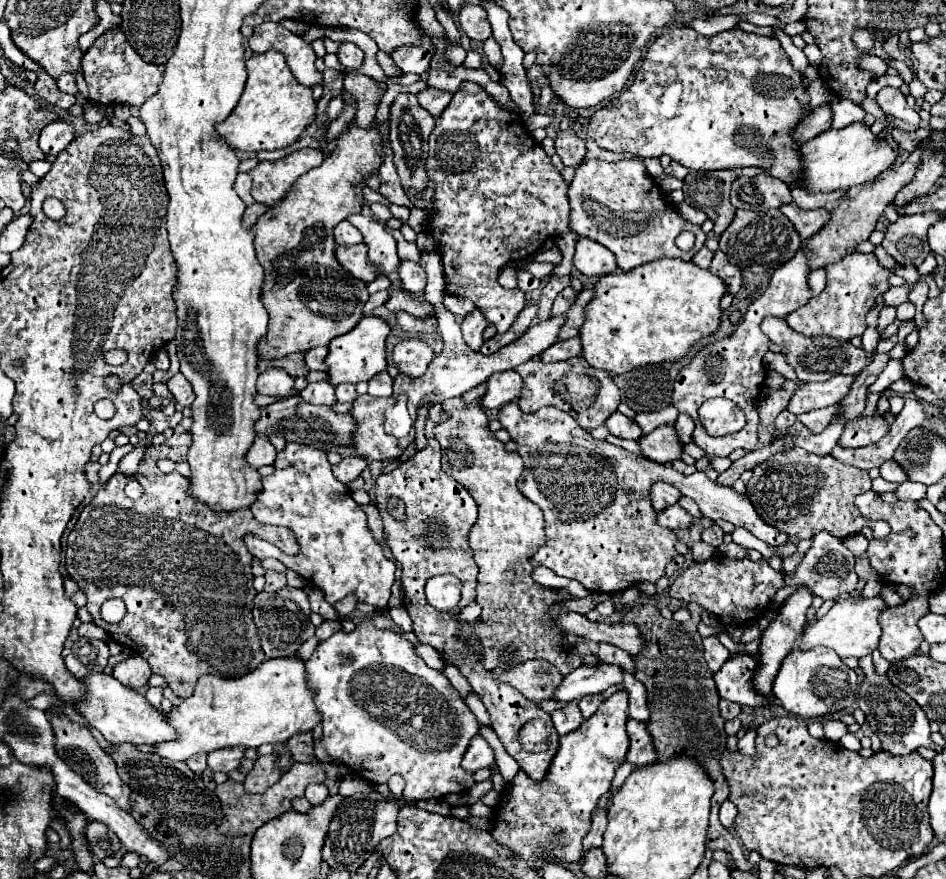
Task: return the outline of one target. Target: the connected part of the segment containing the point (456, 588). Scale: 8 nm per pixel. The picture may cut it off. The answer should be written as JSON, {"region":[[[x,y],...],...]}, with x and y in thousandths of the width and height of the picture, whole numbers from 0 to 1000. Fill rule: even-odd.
{"region":[[[462,654],[451,661],[449,679],[462,695],[479,695],[487,684],[487,661],[479,654]]]}

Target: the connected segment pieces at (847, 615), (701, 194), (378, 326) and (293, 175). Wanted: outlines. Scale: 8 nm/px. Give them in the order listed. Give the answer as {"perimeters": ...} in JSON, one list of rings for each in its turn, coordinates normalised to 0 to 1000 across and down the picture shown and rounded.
{"perimeters":[[[[929,679],[923,681],[895,681],[895,684],[885,684],[874,700],[870,700],[866,706],[855,709],[845,727],[845,738],[855,741],[864,734],[883,738],[887,747],[914,747],[921,745],[921,741],[927,738],[929,725],[931,725],[931,713],[929,713],[929,697],[936,693],[936,686]]],[[[730,195],[722,204],[722,220],[728,233],[737,233],[754,254],[758,270],[771,258],[777,247],[777,235],[771,231],[773,208],[779,195]]],[[[384,361],[382,367],[369,381],[360,381],[360,386],[352,386],[348,390],[348,402],[344,406],[346,415],[346,433],[356,440],[360,436],[379,436],[390,433],[399,424],[403,424],[409,418],[409,404],[407,404],[407,386],[411,381],[411,370],[401,361]]],[[[325,167],[314,170],[295,183],[276,183],[263,197],[267,201],[267,226],[272,231],[289,235],[303,222],[303,217],[310,213],[310,206],[314,206],[327,192],[335,190],[339,181],[341,176],[337,170]]]]}

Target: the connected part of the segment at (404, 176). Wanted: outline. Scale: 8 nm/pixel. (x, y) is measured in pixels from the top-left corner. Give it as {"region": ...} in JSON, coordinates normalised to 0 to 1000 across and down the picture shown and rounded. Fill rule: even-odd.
{"region":[[[422,106],[418,110],[418,115],[413,117],[413,167],[418,174],[418,190],[420,197],[424,201],[424,210],[426,215],[434,217],[434,220],[443,220],[449,215],[451,210],[451,199],[449,199],[449,181],[451,181],[451,172],[453,172],[453,154],[460,144],[460,135],[441,117],[441,108],[437,106]]]}

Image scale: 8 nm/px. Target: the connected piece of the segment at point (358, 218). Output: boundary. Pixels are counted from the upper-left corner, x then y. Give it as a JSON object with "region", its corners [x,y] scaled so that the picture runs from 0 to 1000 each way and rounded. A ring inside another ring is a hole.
{"region":[[[382,242],[369,245],[367,251],[384,265],[384,274],[390,281],[390,297],[399,304],[401,313],[411,315],[413,311],[418,311],[424,295],[420,290],[420,276],[407,263],[407,258],[399,249],[386,247]]]}

